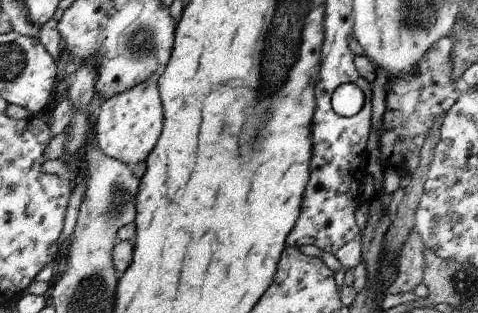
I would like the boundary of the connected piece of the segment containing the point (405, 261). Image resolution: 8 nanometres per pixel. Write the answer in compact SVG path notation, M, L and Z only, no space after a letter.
M413 227L401 247L398 274L394 281L386 287L387 294L412 292L414 287L423 283L423 275L427 267L425 252L424 242Z

